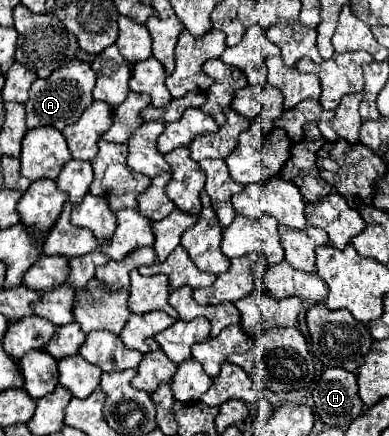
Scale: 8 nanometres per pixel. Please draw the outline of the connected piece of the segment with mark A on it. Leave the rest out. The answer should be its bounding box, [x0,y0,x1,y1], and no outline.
[25,60,95,130]

